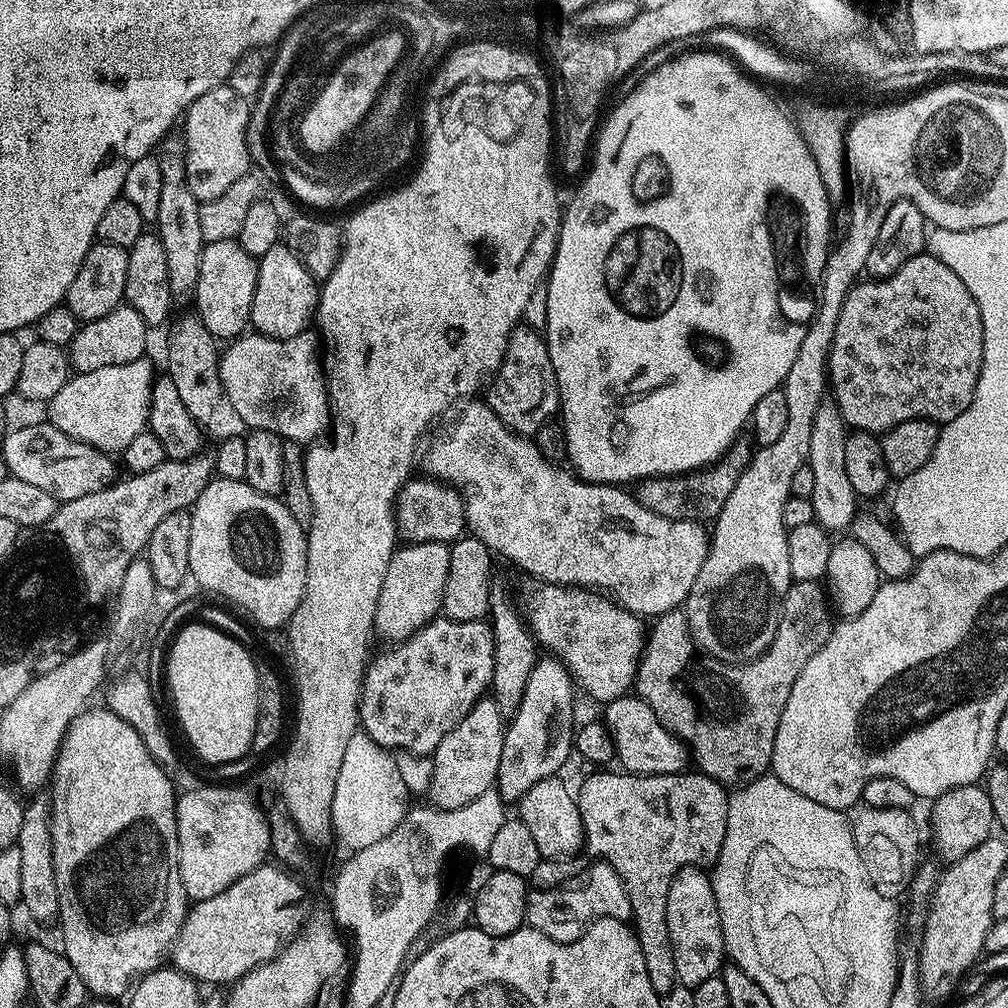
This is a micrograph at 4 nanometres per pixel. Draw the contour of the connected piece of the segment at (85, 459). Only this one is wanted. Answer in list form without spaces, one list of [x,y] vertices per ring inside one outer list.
[[[41,422],[28,424],[25,428],[13,427],[3,437],[2,444],[2,458],[8,467],[8,474],[22,478],[22,482],[31,482],[41,490],[46,490],[46,494],[54,494],[58,502],[82,498],[82,494],[97,492],[109,483],[112,464],[108,460],[111,459],[88,444],[70,439],[53,424]]]

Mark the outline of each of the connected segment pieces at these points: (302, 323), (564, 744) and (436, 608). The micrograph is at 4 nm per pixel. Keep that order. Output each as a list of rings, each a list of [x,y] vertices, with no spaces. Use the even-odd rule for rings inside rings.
[[[278,242],[270,250],[266,250],[264,256],[259,257],[256,266],[251,327],[259,335],[275,340],[294,338],[309,327],[319,299],[318,281],[304,268],[298,256],[289,252],[283,243]]]
[[[555,658],[537,659],[534,670],[526,682],[526,690],[522,694],[522,702],[516,712],[511,713],[504,730],[502,742],[502,762],[498,762],[498,774],[494,785],[505,802],[518,802],[534,786],[534,782],[542,782],[542,778],[555,776],[560,767],[574,752],[574,723],[572,724],[572,688],[574,681],[568,675],[568,669]]]
[[[422,542],[421,544],[405,543],[397,547],[390,558],[390,566],[386,570],[386,579],[382,582],[382,594],[378,594],[378,610],[376,611],[375,631],[380,632],[388,642],[399,642],[412,636],[419,628],[437,619],[444,607],[444,591],[446,590],[446,574],[450,570],[449,545],[438,542]]]

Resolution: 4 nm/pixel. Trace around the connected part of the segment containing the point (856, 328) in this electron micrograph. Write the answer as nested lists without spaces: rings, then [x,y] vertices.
[[[931,254],[910,258],[894,274],[864,278],[846,294],[828,355],[830,396],[849,429],[883,434],[907,420],[947,422],[970,406],[984,357],[984,331],[978,302],[962,278]]]

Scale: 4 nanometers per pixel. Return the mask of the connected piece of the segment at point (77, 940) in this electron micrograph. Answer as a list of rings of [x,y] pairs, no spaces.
[[[100,706],[81,713],[72,723],[64,736],[59,755],[56,756],[54,777],[50,788],[52,805],[52,845],[54,846],[54,882],[58,882],[58,902],[60,914],[58,925],[64,935],[62,951],[74,966],[78,978],[82,978],[85,989],[93,997],[115,1001],[116,996],[123,997],[135,985],[141,976],[161,967],[176,943],[180,928],[184,925],[184,917],[188,915],[190,901],[184,883],[180,877],[178,866],[178,834],[176,830],[176,798],[177,789],[172,789],[172,780],[142,742],[140,735],[128,722],[122,722],[118,714],[109,712],[107,707]]]

